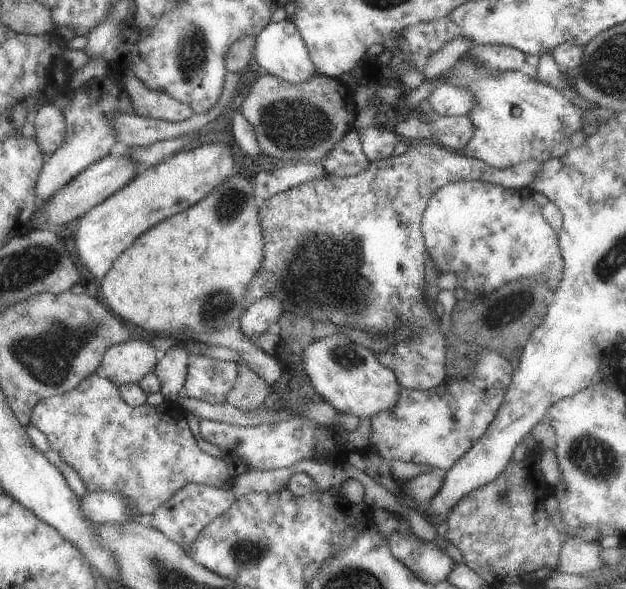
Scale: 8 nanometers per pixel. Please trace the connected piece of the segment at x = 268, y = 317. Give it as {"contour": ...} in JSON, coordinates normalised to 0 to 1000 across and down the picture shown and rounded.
{"contour":[[[419,503],[404,509],[383,535],[380,547],[380,560],[407,576],[414,567],[425,562],[431,550],[442,547],[450,531],[450,516],[447,509],[435,506],[435,503]]]}

